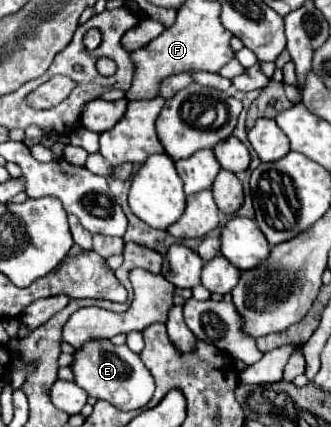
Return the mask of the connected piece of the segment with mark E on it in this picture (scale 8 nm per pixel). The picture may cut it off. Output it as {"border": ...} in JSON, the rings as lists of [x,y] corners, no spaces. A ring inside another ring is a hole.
{"border":[[[87,341],[85,347],[73,353],[71,371],[75,383],[87,391],[89,397],[105,399],[121,411],[135,411],[149,403],[155,391],[153,375],[141,365],[139,355],[135,355],[127,345],[113,345],[111,341]]]}

